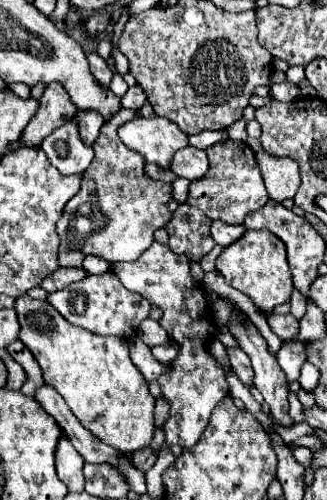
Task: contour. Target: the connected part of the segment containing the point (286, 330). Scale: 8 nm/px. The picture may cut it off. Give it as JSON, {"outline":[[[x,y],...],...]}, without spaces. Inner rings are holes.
{"outline":[[[289,313],[289,315],[267,315],[267,323],[273,329],[273,333],[285,341],[291,339],[291,335],[295,335],[295,331],[299,331],[299,321]]]}

